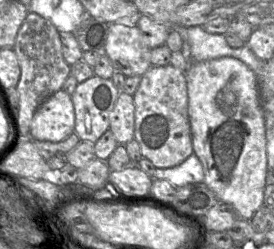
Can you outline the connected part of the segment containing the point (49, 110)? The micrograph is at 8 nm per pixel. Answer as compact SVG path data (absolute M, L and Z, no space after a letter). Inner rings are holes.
M59 90L36 110L30 125L33 140L60 142L75 132L75 109L70 94Z

